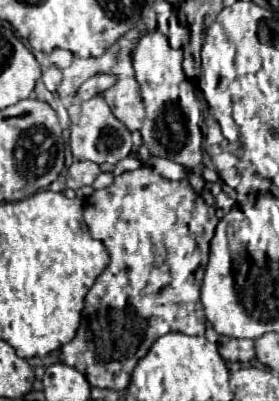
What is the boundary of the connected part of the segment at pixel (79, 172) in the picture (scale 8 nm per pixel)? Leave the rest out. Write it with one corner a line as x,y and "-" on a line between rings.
75,161
69,167
67,175
67,187
69,189
79,189
83,185
93,185
95,177
99,175
99,165
93,165
91,161

